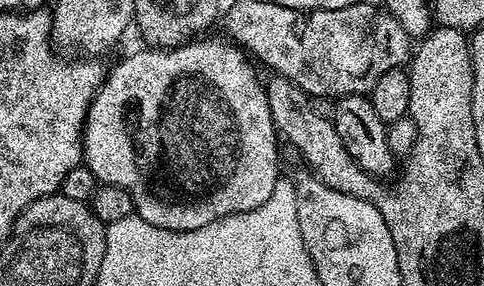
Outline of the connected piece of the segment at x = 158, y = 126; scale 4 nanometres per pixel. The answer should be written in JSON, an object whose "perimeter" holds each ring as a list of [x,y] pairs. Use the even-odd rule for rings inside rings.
{"perimeter":[[[208,37],[195,38],[191,42],[182,44],[181,47],[169,49],[150,47],[142,49],[146,51],[134,51],[131,55],[124,56],[114,68],[111,66],[107,70],[106,77],[102,80],[102,88],[96,92],[94,100],[86,111],[86,126],[82,129],[84,165],[93,173],[95,180],[98,183],[120,185],[120,189],[128,189],[137,215],[144,221],[148,221],[148,225],[156,225],[160,229],[169,231],[200,229],[217,219],[223,219],[241,211],[251,211],[264,205],[264,201],[272,197],[272,189],[276,189],[276,181],[280,177],[280,171],[278,171],[280,136],[274,130],[272,109],[268,105],[265,82],[261,78],[258,80],[253,67],[255,64],[233,42],[221,43],[218,39],[206,38]]]}

